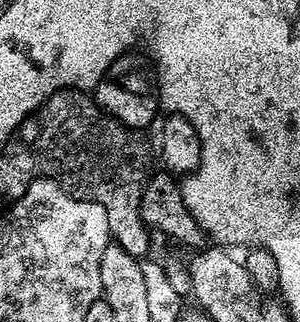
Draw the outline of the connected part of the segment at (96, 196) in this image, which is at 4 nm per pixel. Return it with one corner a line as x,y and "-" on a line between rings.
72,89
72,97
62,97
59,93
52,94
52,109
48,109
48,149
56,149
56,153
60,153
60,149
72,149
72,157
68,157
64,165
48,165
44,177
58,179
61,187
74,199
98,203
98,207
107,209
111,240
120,245
122,251
137,259
147,258
148,248
152,245
151,239
148,238
150,230
140,214
142,191
153,168
152,149
144,136
141,130
128,129
109,113
102,112
95,100
83,89

